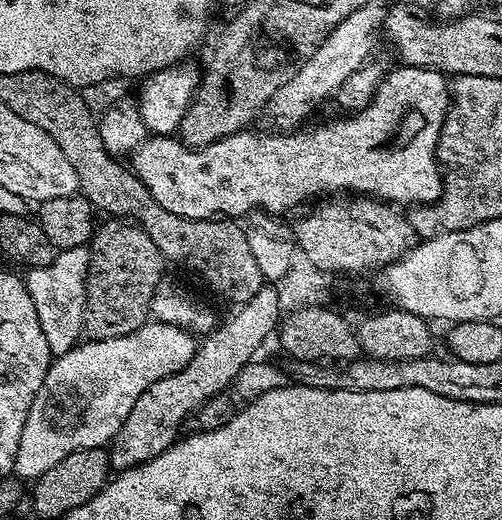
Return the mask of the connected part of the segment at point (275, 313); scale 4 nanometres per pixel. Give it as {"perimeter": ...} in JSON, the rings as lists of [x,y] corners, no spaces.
{"perimeter":[[[271,282],[264,283],[249,298],[249,302],[234,309],[235,316],[216,323],[210,332],[198,341],[198,348],[189,364],[179,373],[169,374],[149,385],[137,398],[124,424],[117,430],[109,444],[111,467],[115,470],[132,468],[149,462],[180,439],[181,429],[188,415],[201,407],[207,399],[226,393],[232,387],[242,367],[254,361],[255,351],[267,340],[267,335],[276,331],[281,320],[278,290]]]}

